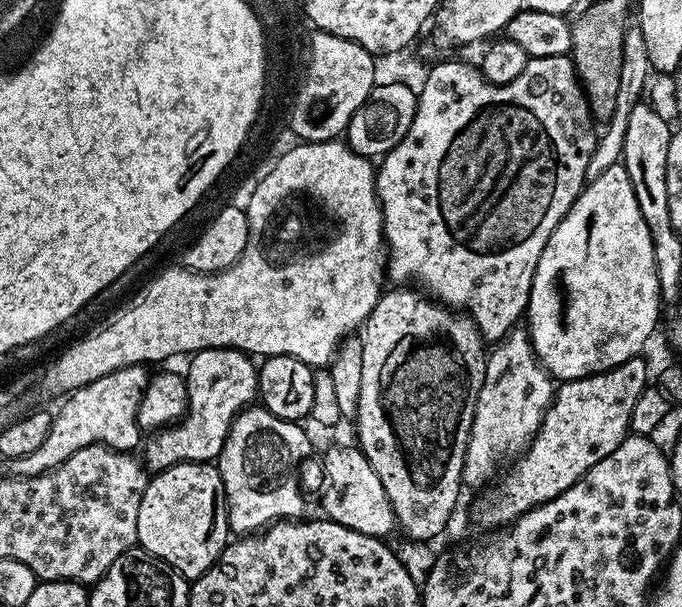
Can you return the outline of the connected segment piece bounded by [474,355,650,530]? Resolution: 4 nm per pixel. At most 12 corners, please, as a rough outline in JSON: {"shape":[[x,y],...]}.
{"shape":[[643,355],[563,381],[500,489],[488,530],[558,498],[629,435]]}

